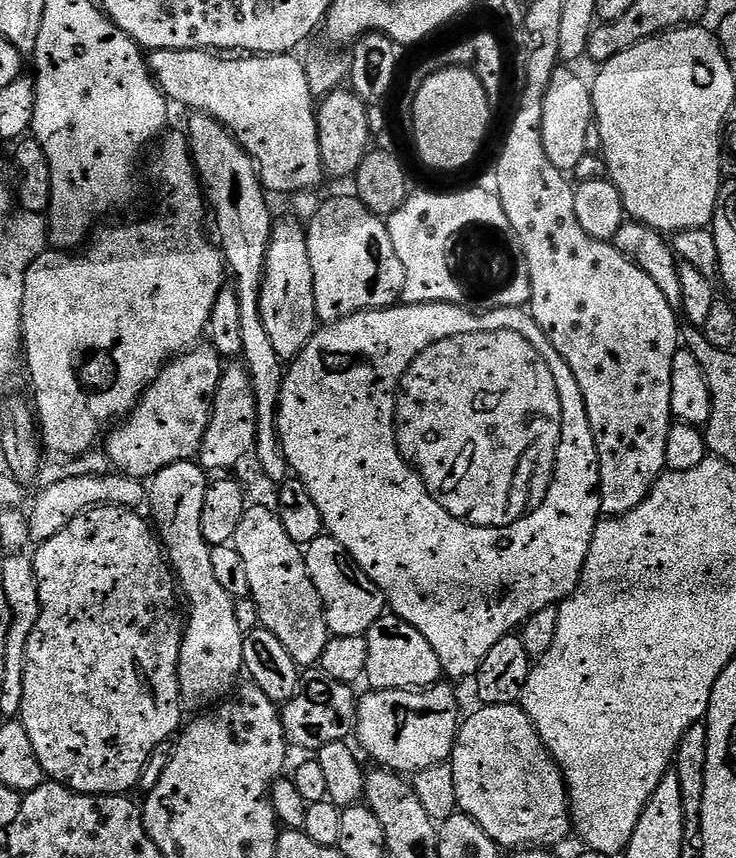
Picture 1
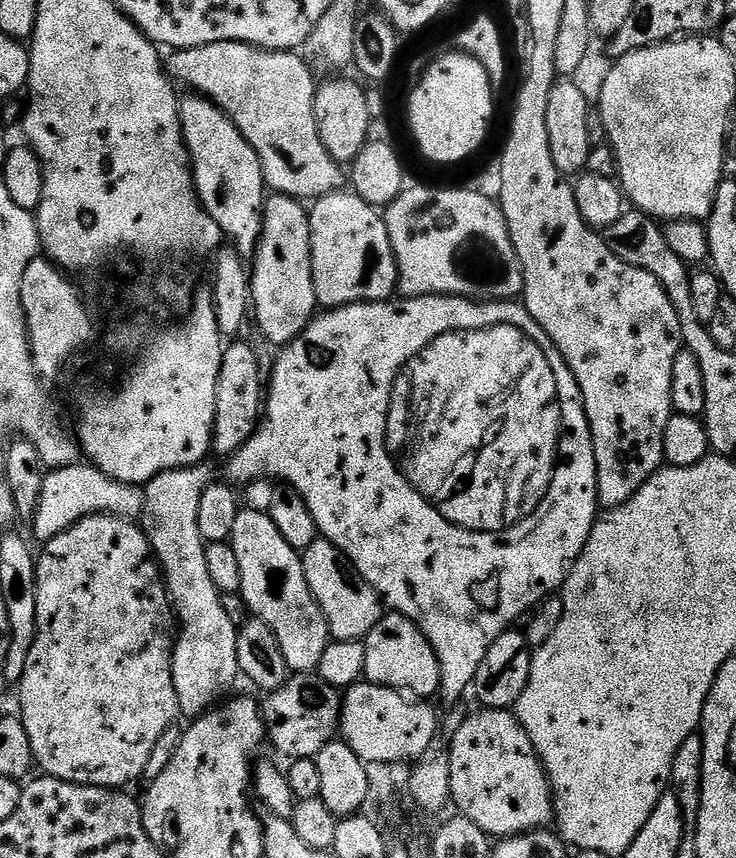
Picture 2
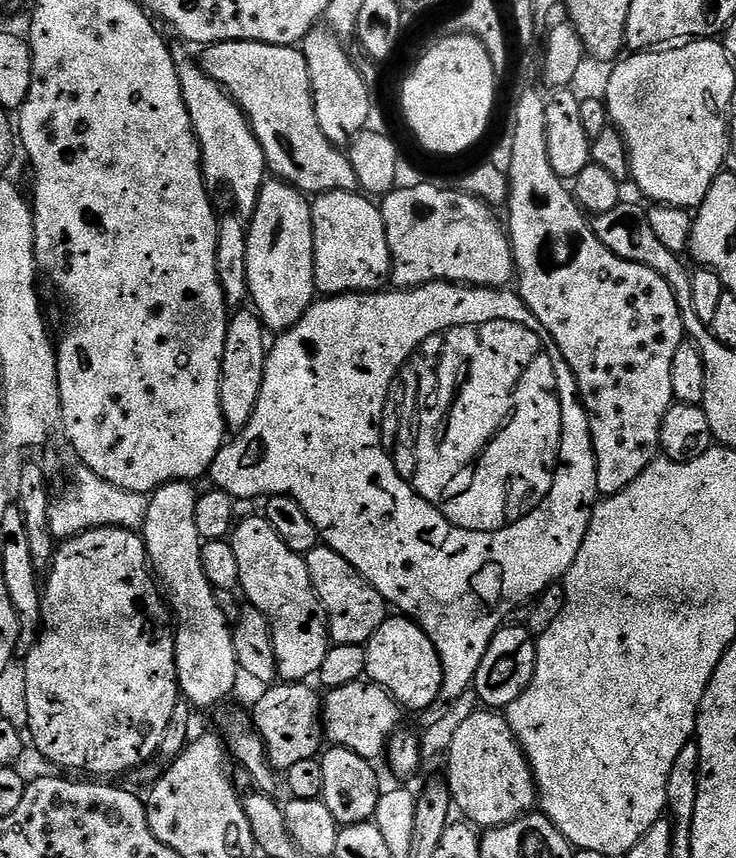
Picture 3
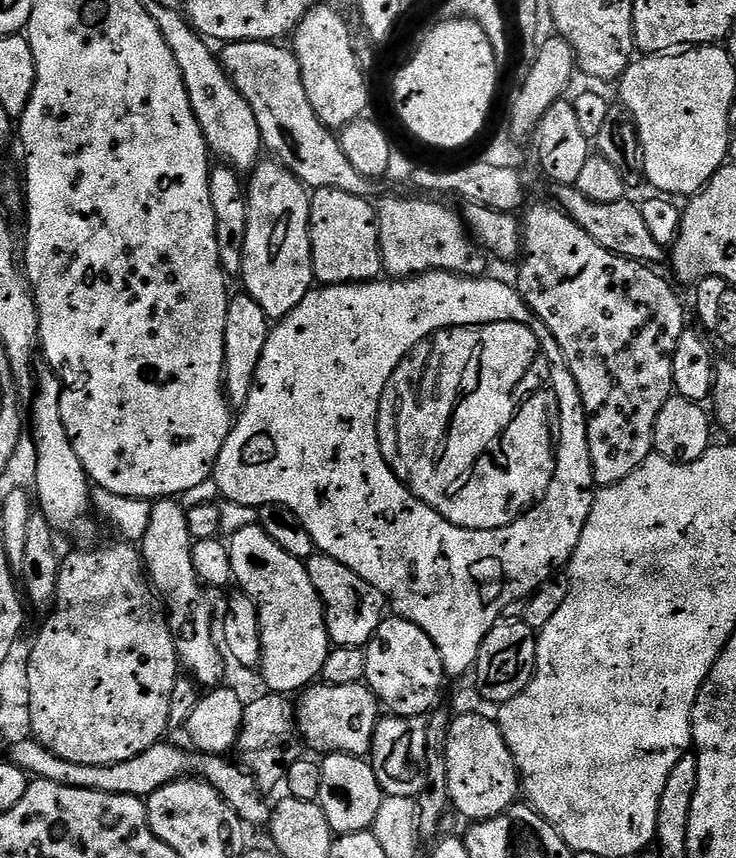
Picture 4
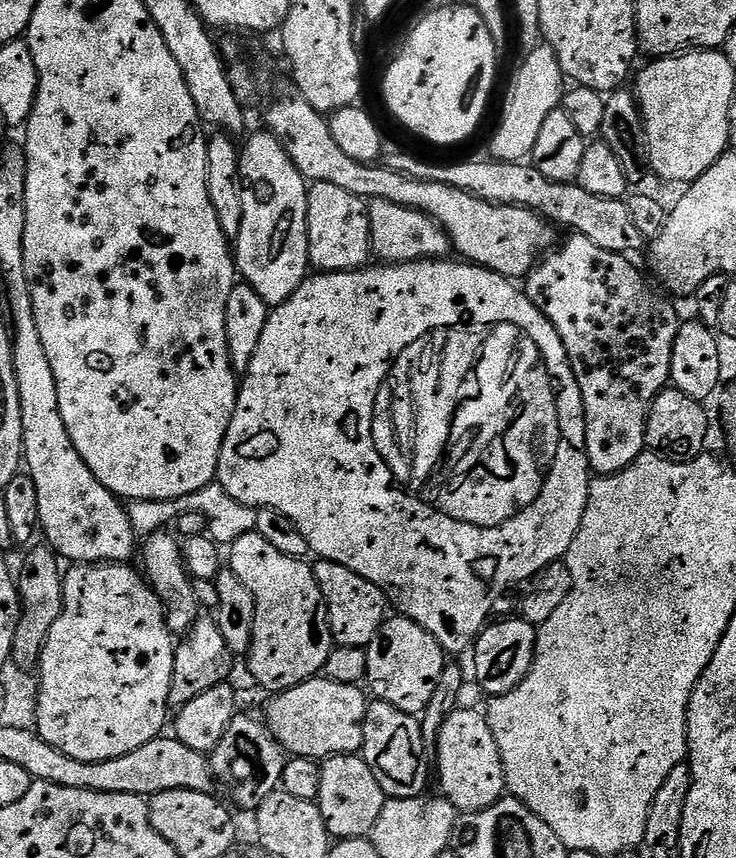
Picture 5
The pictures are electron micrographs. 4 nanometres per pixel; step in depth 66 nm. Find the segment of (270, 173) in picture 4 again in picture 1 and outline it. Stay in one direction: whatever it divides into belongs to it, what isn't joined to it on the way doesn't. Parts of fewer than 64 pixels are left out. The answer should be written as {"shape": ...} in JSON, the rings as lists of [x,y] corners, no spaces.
{"shape":[[[273,223],[272,242],[268,247],[264,285],[260,295],[266,334],[270,334],[274,350],[278,350],[281,360],[285,362],[291,362],[300,356],[318,330],[314,306],[314,270],[310,270],[308,257],[308,233],[303,223],[291,223]]]}

